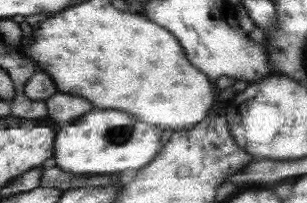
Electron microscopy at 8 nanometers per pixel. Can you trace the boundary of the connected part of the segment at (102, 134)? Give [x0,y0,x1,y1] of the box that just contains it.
[52,111,161,175]

